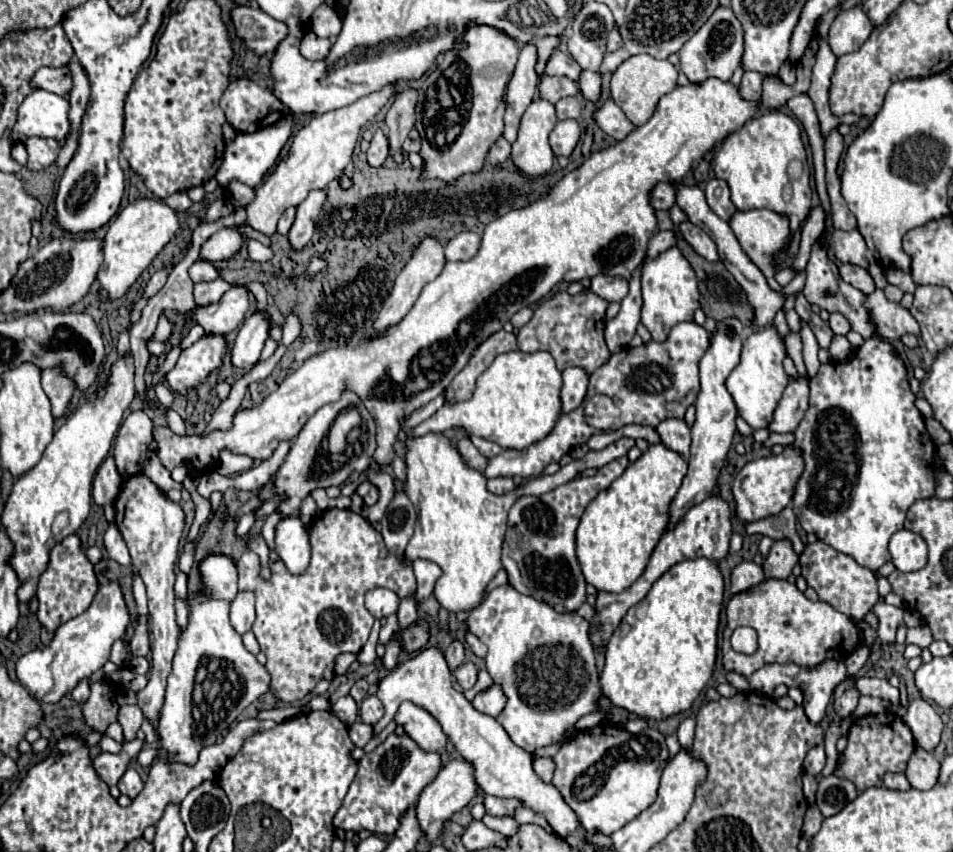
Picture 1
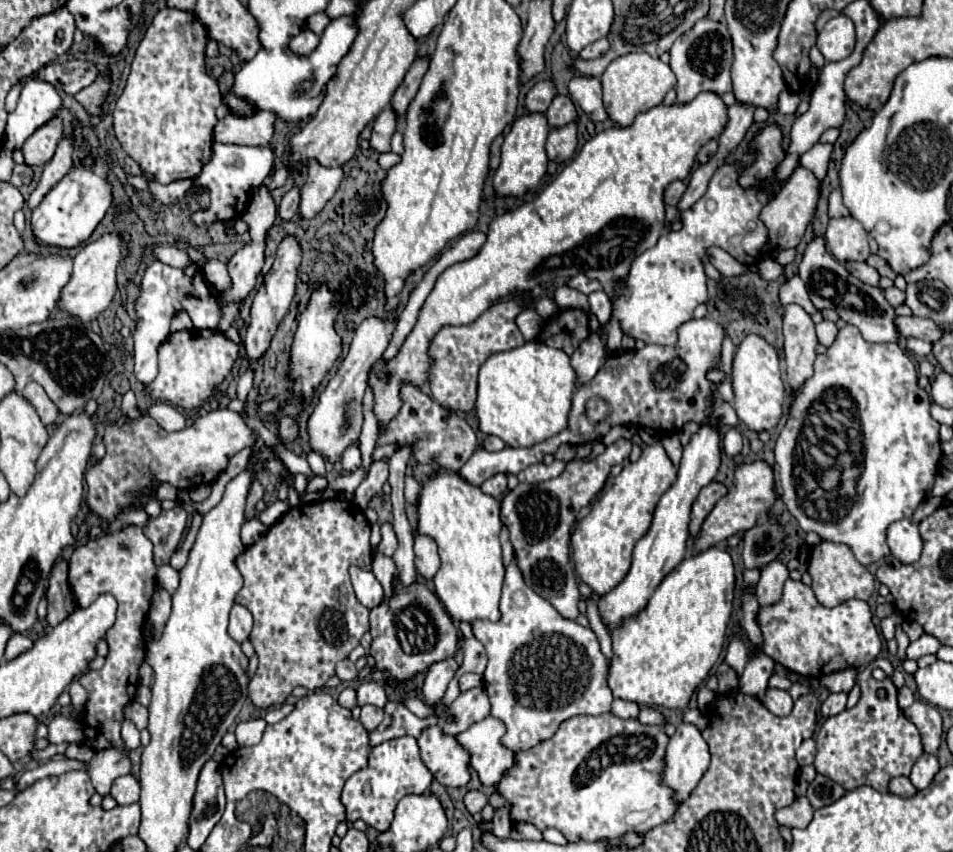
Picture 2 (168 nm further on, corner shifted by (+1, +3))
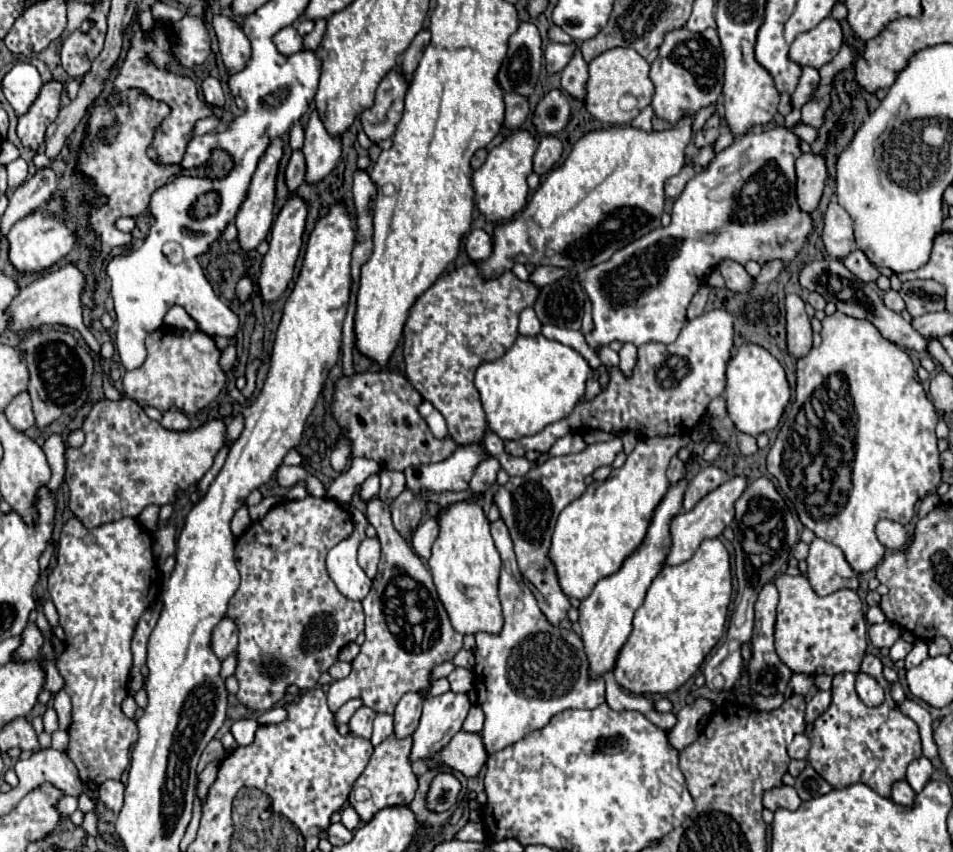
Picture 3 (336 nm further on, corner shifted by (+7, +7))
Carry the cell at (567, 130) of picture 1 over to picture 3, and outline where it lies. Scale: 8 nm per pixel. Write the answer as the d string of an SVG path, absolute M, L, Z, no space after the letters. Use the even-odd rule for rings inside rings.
M543 135L539 141L539 149L533 157L533 171L539 173L541 177L547 175L553 165L561 159L563 153L563 143L555 135Z

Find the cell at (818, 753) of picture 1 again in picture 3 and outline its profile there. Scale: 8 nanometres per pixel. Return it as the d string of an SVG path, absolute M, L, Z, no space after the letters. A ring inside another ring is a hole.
M795 735L795 739L789 743L787 751L789 751L791 759L805 759L807 751L809 751L809 739L807 739L807 735Z

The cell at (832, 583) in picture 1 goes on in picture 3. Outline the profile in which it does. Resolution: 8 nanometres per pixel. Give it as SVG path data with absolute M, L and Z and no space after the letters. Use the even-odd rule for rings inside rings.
M813 539L809 545L805 575L819 597L827 597L839 589L859 589L859 575L847 563L843 551L825 539Z

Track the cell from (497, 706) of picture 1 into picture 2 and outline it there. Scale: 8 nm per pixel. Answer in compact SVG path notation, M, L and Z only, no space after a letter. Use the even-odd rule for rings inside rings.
M483 687L469 689L449 705L441 731L445 735L459 735L469 725L481 721L487 715L489 715L489 697L485 695L485 689Z

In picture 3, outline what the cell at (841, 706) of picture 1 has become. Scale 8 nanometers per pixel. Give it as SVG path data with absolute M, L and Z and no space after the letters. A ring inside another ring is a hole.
M817 691L817 693L813 695L813 699L807 703L805 721L807 721L807 723L813 723L829 705L831 705L831 691Z

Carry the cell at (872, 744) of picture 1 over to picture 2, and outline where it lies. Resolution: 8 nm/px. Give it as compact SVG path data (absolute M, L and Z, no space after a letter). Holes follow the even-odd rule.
M877 657L865 669L859 669L859 673L857 673L857 685L861 687L861 697L859 697L857 705L851 707L851 709L841 711L839 715L829 717L821 725L821 731L819 731L817 739L815 739L817 741L817 755L815 755L815 763L813 765L815 765L817 773L829 777L831 781L837 781L845 791L851 791L851 789L861 787L861 785L869 785L869 787L877 789L879 793L887 793L889 781L893 777L897 777L897 775L909 775L911 767L915 765L915 761L923 755L921 735L919 735L917 727L899 709L899 705L897 705L897 687L893 685L891 675L893 675L893 667L883 657ZM875 667L879 667L879 669L885 671L887 677L883 681L877 681L877 679L871 677L871 669L875 669ZM879 687L883 687L887 691L885 699L877 697L877 689Z

